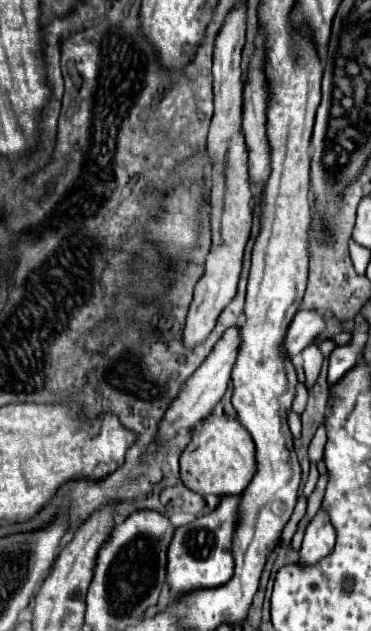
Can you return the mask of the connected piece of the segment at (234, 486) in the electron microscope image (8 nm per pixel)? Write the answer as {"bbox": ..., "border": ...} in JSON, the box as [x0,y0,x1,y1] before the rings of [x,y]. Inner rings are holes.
{"bbox":[180,414,254,494],"border":[[[226,414],[222,416],[210,416],[200,424],[200,428],[194,428],[192,440],[188,442],[186,450],[180,456],[180,476],[186,488],[194,490],[196,494],[242,494],[248,486],[248,482],[254,476],[254,440],[248,432],[244,432],[238,418],[230,418]]]}

